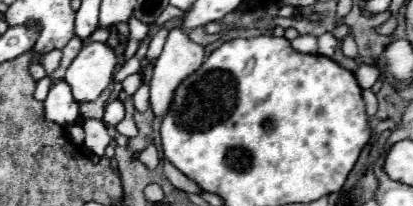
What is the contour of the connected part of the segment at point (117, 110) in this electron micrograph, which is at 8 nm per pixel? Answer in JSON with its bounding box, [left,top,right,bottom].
[102,101,124,127]

